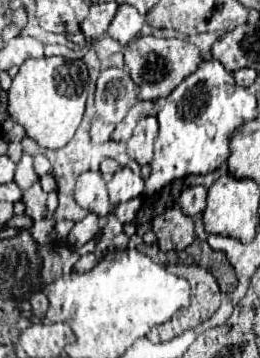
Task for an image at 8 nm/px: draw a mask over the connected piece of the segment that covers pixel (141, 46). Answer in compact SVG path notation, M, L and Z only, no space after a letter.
M139 37L135 43L125 47L125 65L131 71L131 79L139 85L137 99L165 99L185 77L189 77L205 57L201 55L199 47L185 41L185 39L161 39L161 37Z

